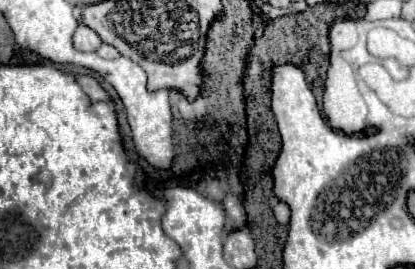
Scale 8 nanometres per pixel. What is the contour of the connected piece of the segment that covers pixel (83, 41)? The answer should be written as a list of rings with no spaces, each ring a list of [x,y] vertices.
[[[77,26],[73,36],[73,46],[81,52],[95,52],[101,46],[101,38],[87,26]]]

